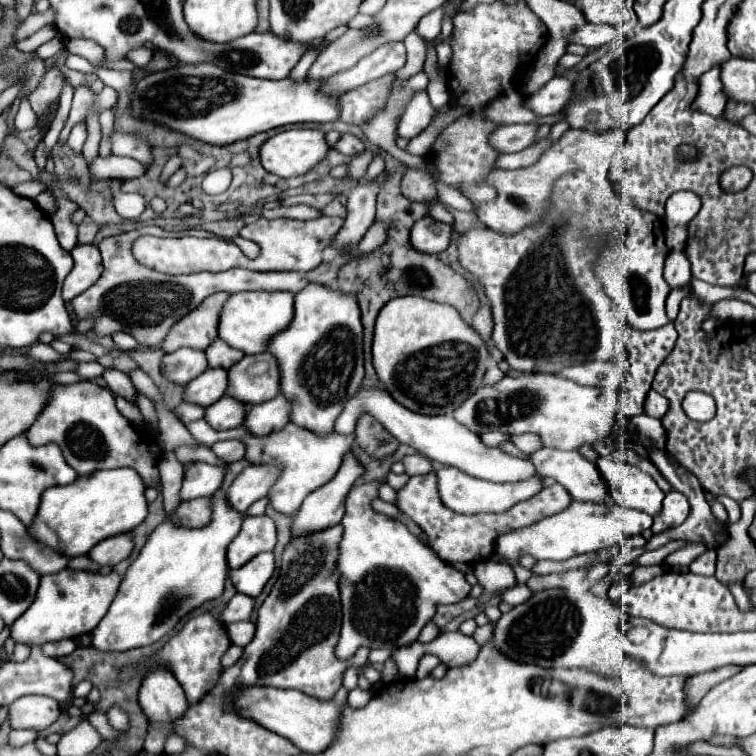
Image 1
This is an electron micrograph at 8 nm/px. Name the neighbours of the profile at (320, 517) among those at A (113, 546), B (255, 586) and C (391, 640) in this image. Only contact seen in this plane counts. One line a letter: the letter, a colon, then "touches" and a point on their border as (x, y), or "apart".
A: apart
B: apart
C: touches (344, 504)

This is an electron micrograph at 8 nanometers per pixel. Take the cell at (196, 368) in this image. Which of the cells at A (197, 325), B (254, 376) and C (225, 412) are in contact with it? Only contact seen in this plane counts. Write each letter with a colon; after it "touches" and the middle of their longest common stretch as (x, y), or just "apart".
A: touches (185, 347)
B: apart
C: apart

